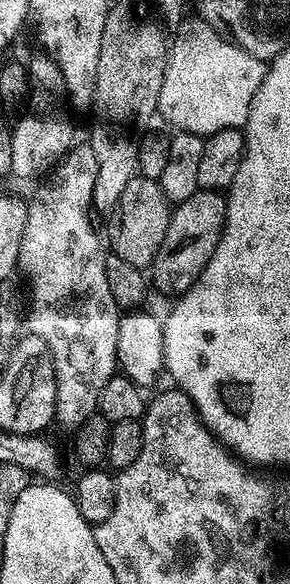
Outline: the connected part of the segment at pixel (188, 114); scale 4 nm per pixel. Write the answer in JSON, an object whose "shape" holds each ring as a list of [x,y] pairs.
{"shape":[[[193,16],[190,22],[185,20],[180,23],[172,39],[165,63],[163,88],[159,88],[157,114],[165,117],[174,126],[174,131],[186,134],[208,136],[220,130],[244,127],[251,108],[251,100],[259,84],[265,79],[266,69],[266,63],[262,59],[256,58],[254,54],[248,54],[236,42],[212,30],[200,17]]]}

